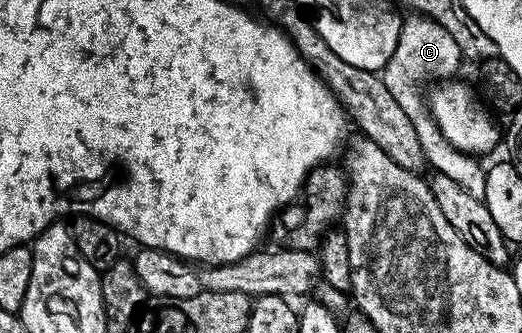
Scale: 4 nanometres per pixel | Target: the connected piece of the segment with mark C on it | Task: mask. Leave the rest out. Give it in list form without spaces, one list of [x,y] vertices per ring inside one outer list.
[[[407,16],[403,18],[403,27],[401,36],[397,40],[397,48],[393,48],[393,56],[389,60],[389,64],[383,67],[381,77],[385,88],[389,88],[389,92],[393,92],[393,100],[397,100],[397,104],[401,104],[401,112],[405,112],[405,116],[409,116],[413,128],[416,129],[417,139],[424,149],[426,161],[431,166],[435,165],[434,169],[438,173],[449,176],[457,184],[461,184],[461,188],[473,192],[473,196],[482,198],[485,192],[485,170],[482,165],[479,167],[480,159],[463,154],[457,148],[453,148],[449,144],[449,140],[445,140],[445,136],[439,131],[439,125],[431,117],[424,95],[423,98],[419,95],[423,90],[423,82],[429,81],[430,78],[447,80],[458,75],[455,73],[459,70],[459,62],[463,61],[464,56],[457,48],[457,40],[453,40],[453,36],[449,36],[449,32],[445,32],[445,28],[441,28],[441,24],[437,24],[431,18]]]

